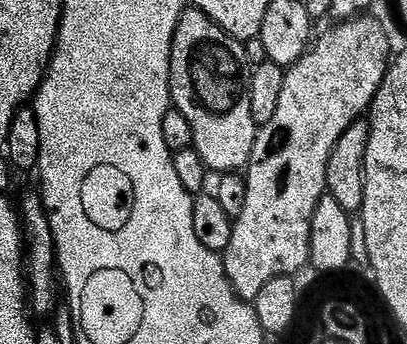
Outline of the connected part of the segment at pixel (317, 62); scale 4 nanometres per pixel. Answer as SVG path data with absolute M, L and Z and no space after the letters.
M369 18L338 22L334 31L327 32L321 40L318 38L304 57L286 70L283 93L279 93L279 109L275 109L275 117L257 132L255 149L245 175L247 205L243 205L243 213L235 220L231 245L223 253L225 276L241 299L257 299L259 289L263 289L267 281L280 275L296 276L296 271L309 263L311 221L319 201L327 193L327 161L331 149L335 149L346 129L373 106L373 99L390 65L389 39L384 29Z

